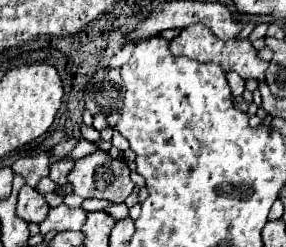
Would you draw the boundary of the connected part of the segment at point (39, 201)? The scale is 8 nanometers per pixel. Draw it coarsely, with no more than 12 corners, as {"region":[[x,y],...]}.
{"region":[[32,186],[18,194],[18,216],[40,224],[50,204]]}

